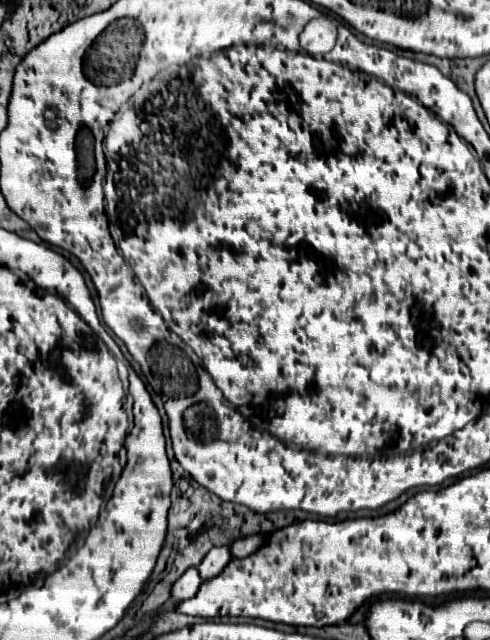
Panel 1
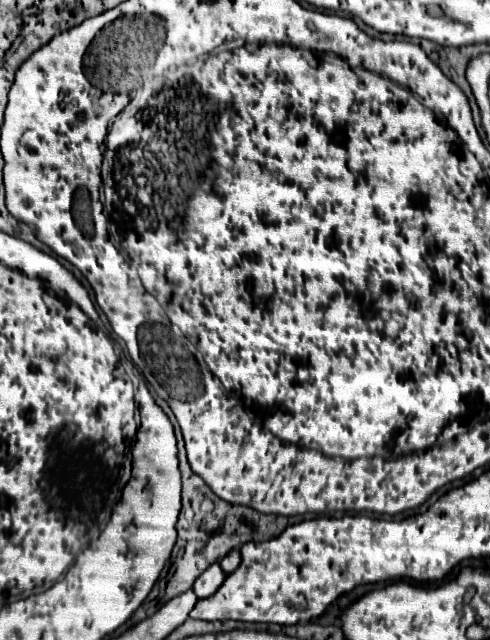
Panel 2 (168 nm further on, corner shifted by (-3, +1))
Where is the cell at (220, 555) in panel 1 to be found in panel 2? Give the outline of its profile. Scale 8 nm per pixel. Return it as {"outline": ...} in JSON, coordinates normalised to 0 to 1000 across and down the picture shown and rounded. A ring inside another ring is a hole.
{"outline":[[[437,878],[437,881],[429,881],[429,884],[400,903],[392,922],[400,925],[404,934],[424,934],[424,931],[433,931],[433,928],[449,919],[449,913],[457,909],[457,903],[461,903],[461,897],[457,897],[457,891],[449,888],[449,878]]]}

